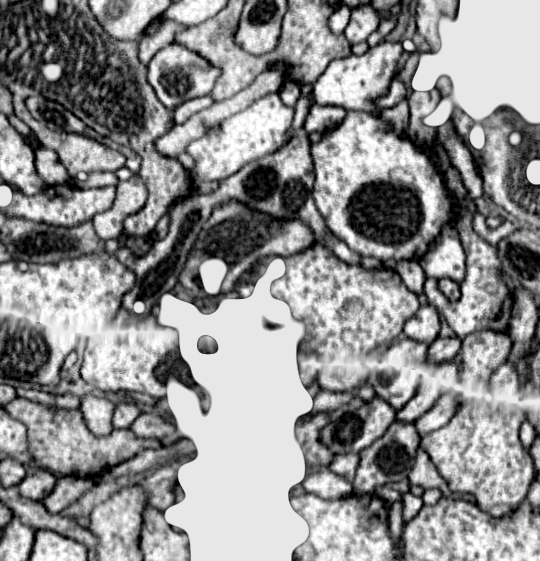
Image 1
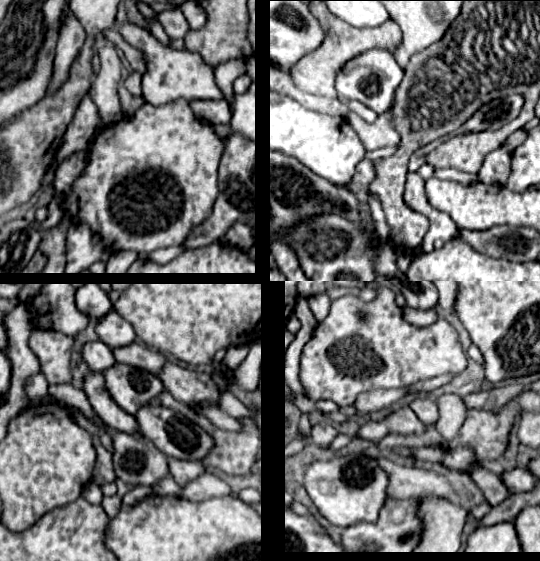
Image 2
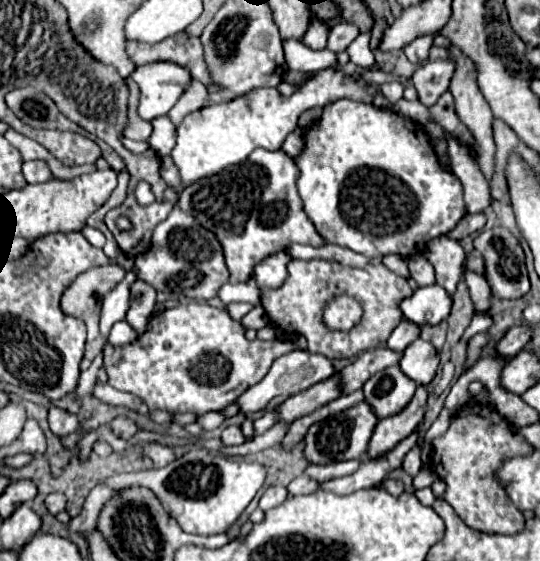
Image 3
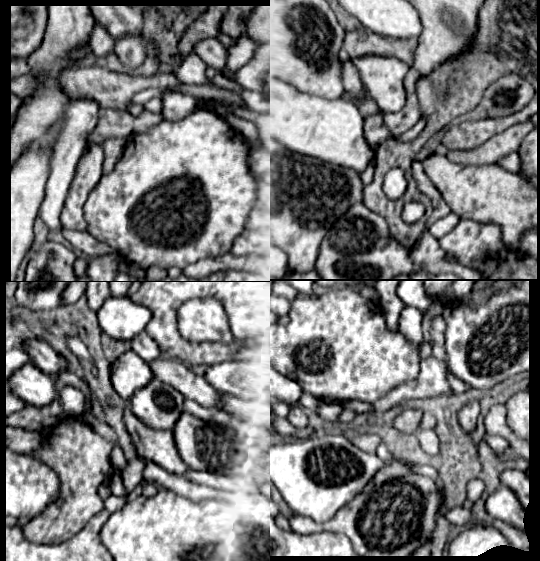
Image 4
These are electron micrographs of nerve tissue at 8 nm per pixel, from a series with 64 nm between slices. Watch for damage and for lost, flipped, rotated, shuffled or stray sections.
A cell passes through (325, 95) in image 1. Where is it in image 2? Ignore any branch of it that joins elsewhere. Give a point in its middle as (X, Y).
(173, 74)

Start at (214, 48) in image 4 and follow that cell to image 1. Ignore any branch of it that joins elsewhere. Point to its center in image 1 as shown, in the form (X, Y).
(363, 21)

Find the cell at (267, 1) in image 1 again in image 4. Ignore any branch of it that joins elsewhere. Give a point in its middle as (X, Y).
(298, 38)

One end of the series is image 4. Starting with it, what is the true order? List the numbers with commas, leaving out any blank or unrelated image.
4, 3, 2, 1

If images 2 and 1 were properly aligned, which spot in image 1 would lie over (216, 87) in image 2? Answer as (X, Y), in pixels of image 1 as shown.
(313, 96)

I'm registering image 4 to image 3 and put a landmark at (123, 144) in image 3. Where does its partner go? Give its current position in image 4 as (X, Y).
(413, 134)

